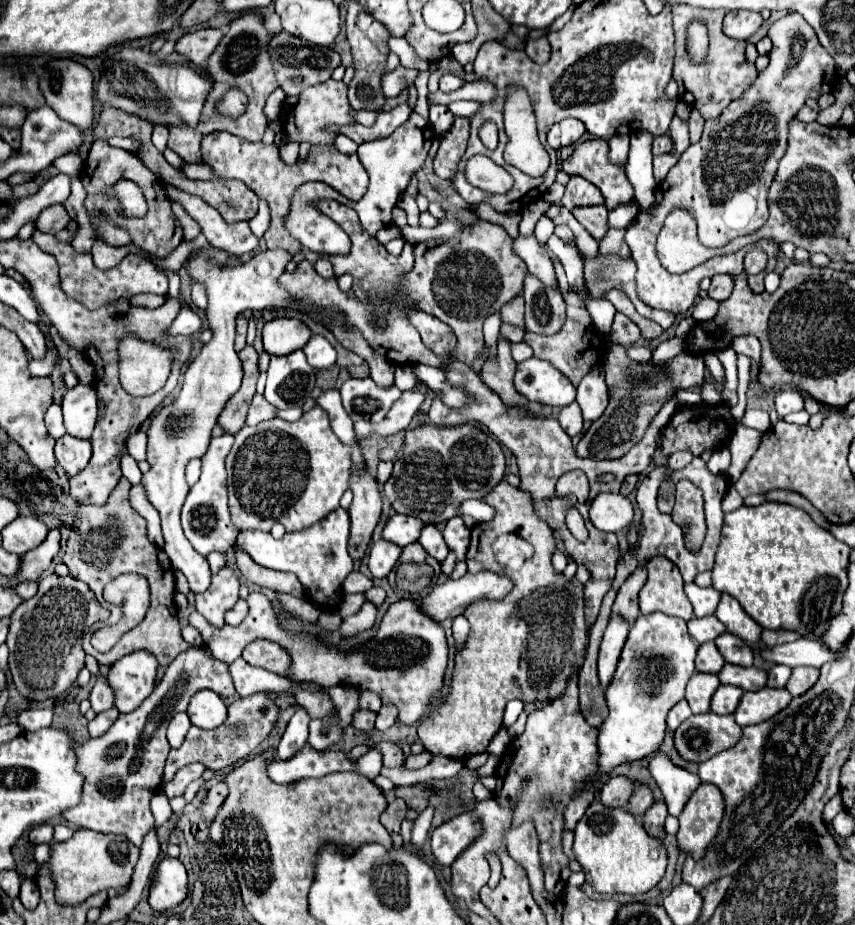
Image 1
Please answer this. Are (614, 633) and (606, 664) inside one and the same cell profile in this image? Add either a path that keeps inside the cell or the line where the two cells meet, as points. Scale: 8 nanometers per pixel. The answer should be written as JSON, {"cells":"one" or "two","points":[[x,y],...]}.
{"cells":"one","points":[[610,649]]}

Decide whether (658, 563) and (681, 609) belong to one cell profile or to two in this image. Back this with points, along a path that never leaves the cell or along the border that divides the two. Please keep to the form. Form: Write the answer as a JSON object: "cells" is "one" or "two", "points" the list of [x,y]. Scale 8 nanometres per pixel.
{"cells":"one","points":[[667,592],[679,611]]}

